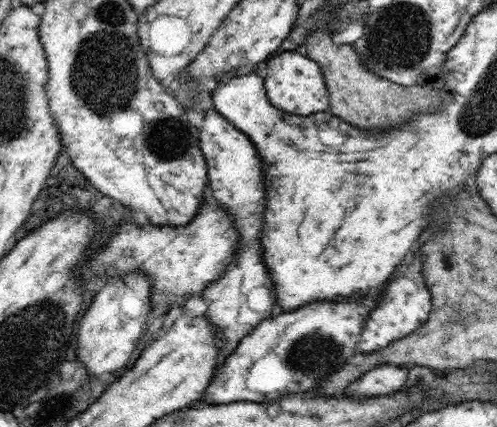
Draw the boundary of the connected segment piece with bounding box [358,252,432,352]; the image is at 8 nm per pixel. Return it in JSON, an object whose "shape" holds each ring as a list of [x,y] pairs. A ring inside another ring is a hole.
{"shape":[[[416,252],[413,257],[414,259],[406,272],[388,282],[384,294],[380,296],[380,300],[376,304],[376,310],[370,312],[370,316],[366,320],[366,326],[364,326],[364,332],[360,336],[360,342],[358,342],[358,348],[362,352],[374,352],[374,350],[386,348],[388,342],[404,338],[404,336],[412,334],[416,328],[426,324],[432,302],[430,302],[428,286],[424,282],[422,256]]]}

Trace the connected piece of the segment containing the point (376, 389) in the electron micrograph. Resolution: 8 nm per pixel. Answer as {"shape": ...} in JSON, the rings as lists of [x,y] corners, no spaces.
{"shape":[[[378,366],[366,372],[360,380],[356,380],[346,396],[352,398],[368,398],[368,396],[386,396],[400,392],[406,382],[406,368],[402,366]]]}

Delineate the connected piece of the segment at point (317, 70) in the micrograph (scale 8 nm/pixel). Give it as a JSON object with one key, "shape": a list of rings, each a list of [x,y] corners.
{"shape":[[[283,51],[267,59],[265,89],[272,106],[299,116],[322,112],[329,106],[329,92],[320,65],[298,51]]]}

